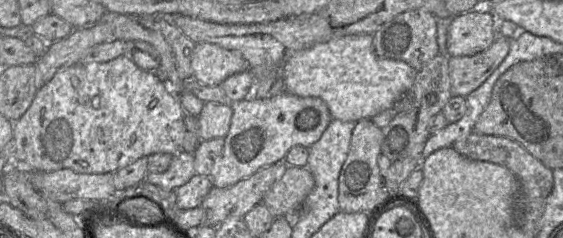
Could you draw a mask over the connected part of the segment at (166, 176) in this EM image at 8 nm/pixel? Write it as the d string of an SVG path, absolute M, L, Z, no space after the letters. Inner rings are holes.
M180 151L174 155L166 171L148 173L144 180L163 190L172 191L187 183L195 174L194 155Z

